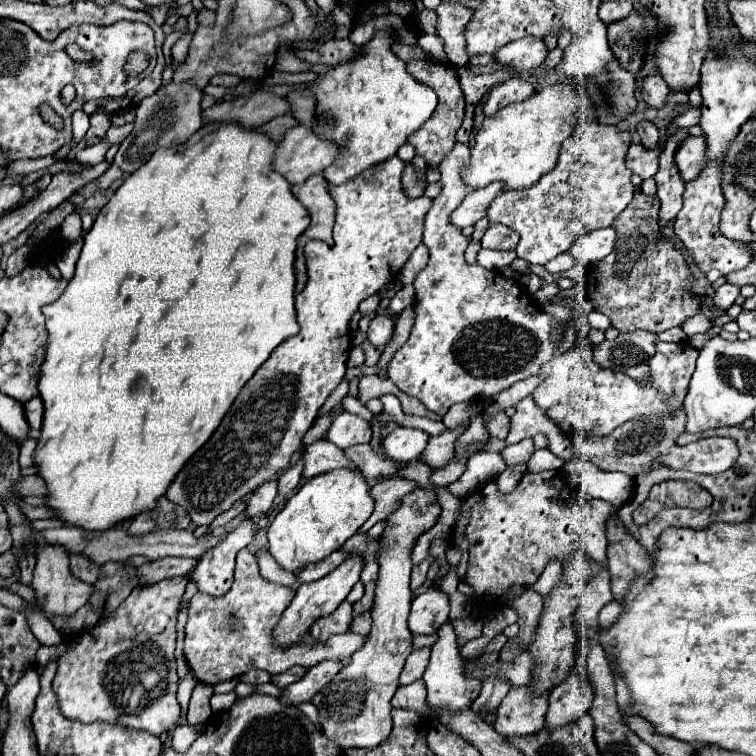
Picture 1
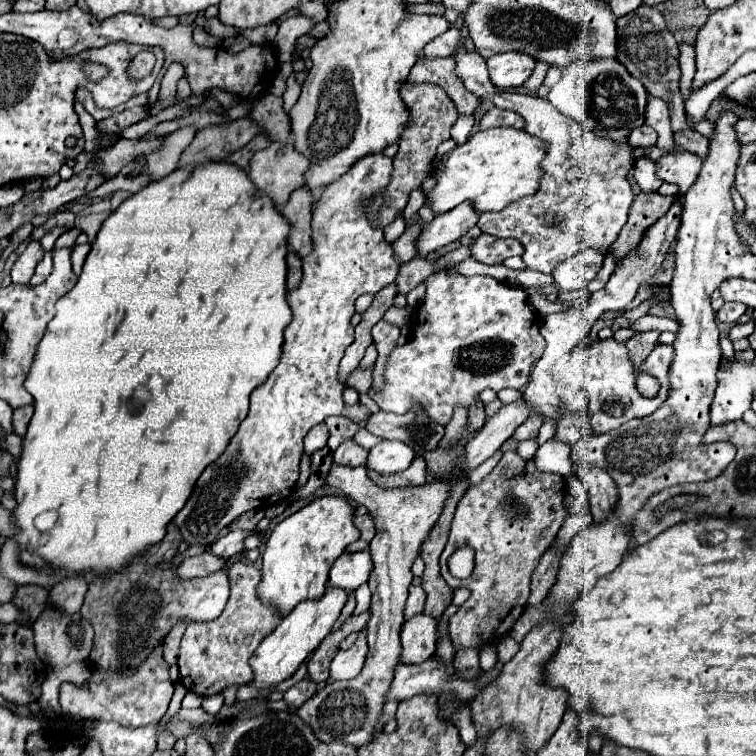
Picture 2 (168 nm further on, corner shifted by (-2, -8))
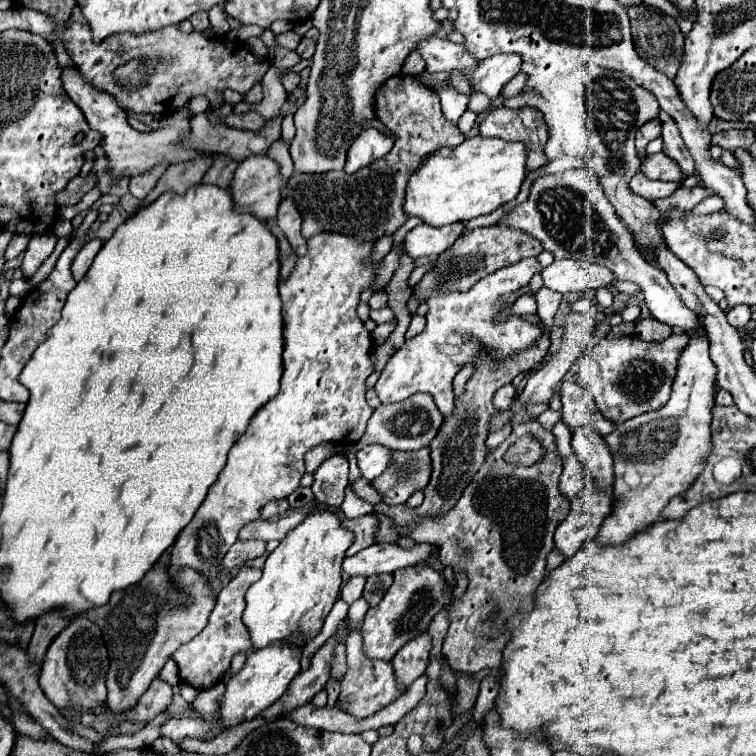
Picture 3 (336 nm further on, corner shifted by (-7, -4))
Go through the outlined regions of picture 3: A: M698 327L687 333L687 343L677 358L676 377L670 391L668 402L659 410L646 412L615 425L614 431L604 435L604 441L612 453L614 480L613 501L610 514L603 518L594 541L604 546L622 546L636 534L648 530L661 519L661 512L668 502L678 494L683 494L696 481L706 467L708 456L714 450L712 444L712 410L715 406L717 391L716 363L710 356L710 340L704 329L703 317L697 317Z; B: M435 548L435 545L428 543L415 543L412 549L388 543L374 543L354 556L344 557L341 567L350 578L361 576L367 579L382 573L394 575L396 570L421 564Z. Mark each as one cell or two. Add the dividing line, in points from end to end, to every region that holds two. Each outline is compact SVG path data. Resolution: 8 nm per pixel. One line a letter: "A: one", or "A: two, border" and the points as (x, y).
A: one
B: one

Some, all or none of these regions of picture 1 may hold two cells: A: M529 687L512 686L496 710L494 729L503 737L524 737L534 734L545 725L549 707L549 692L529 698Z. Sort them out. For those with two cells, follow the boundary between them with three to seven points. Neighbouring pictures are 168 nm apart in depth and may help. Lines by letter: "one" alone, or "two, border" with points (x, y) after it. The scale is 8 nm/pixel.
A: one

